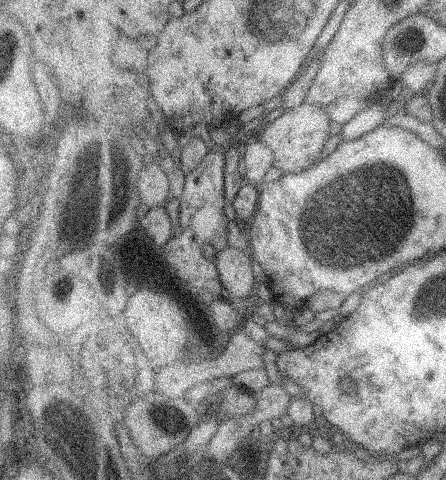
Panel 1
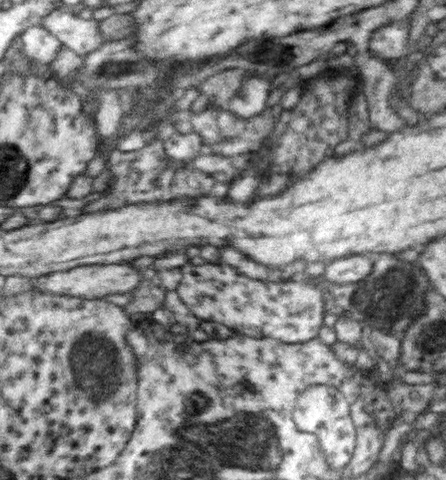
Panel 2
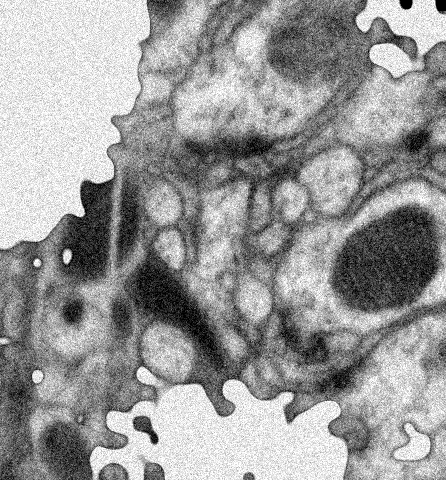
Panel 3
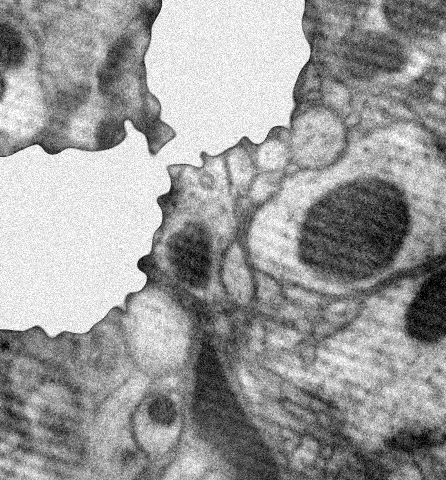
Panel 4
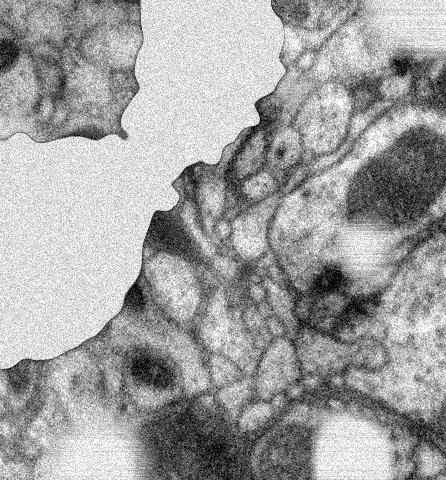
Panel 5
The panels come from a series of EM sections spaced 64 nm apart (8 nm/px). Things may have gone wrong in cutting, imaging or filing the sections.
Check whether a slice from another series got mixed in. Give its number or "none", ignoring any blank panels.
2

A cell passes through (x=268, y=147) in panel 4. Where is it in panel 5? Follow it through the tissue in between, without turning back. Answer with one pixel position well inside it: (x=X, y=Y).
(x=286, y=148)

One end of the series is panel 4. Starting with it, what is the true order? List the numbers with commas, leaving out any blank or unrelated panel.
4, 1, 3, 5

